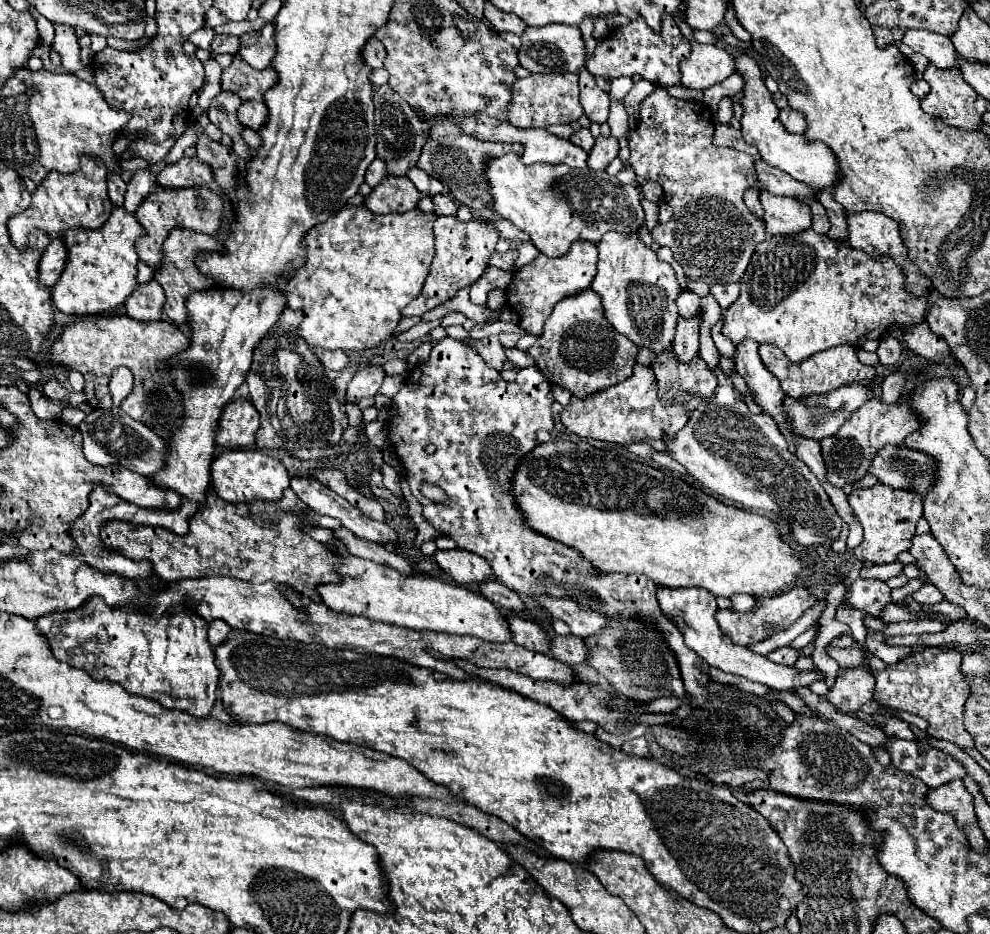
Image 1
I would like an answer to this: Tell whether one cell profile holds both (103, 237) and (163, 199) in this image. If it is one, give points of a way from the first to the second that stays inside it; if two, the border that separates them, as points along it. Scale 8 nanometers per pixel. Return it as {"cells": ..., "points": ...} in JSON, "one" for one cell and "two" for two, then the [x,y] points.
{"cells":"two","points":[[135,214],[136,218],[138,219],[138,222],[144,227],[144,230],[146,231],[146,235],[142,236],[135,245],[139,261]]}

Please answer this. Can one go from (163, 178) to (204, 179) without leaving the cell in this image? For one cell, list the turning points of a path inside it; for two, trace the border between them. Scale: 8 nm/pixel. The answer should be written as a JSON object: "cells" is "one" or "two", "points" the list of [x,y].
{"cells":"one","points":[[183,181]]}

